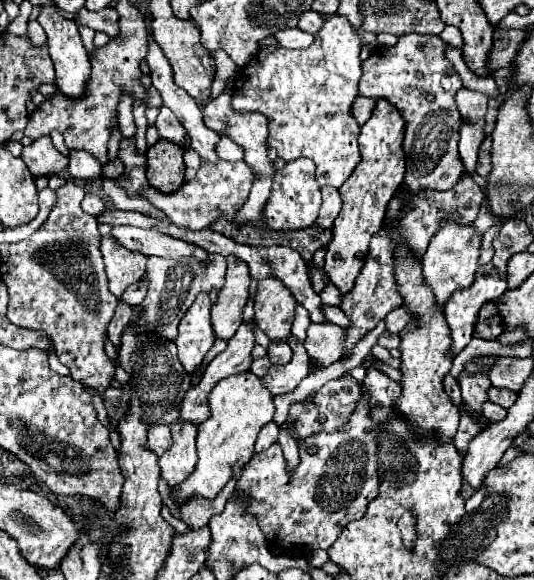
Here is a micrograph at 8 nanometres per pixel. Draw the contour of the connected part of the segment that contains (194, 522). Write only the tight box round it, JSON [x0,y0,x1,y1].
[179,481,235,529]

